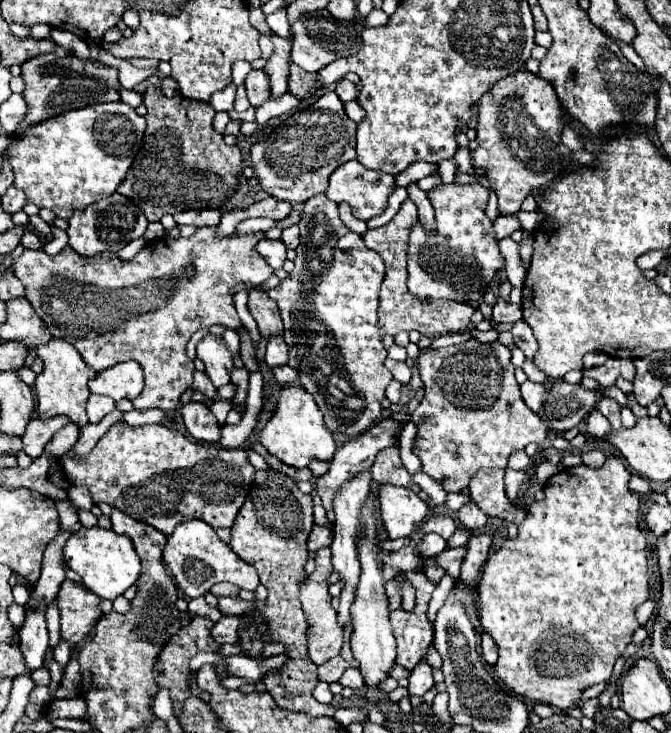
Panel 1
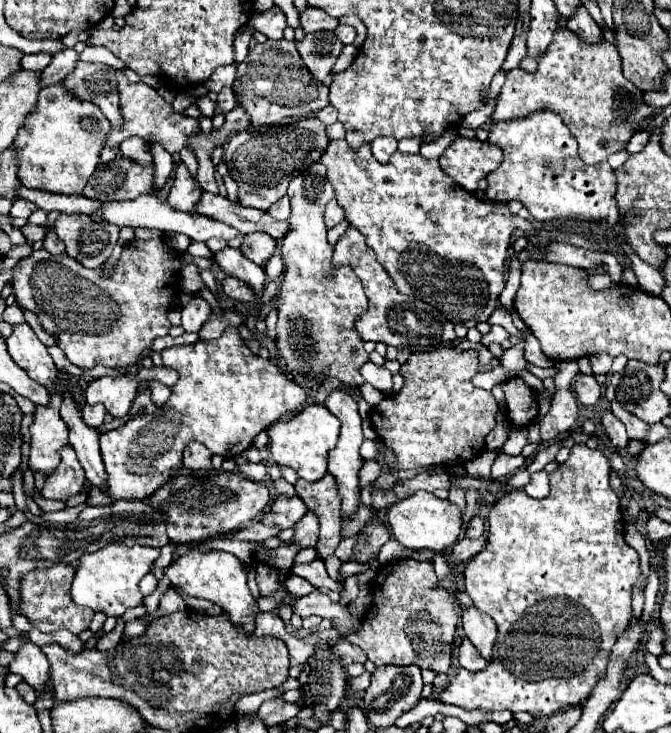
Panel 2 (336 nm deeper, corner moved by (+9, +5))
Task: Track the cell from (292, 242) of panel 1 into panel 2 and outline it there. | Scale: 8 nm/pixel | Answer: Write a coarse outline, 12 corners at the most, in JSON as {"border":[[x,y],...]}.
{"border":[[264,232],[246,234],[240,252],[258,266],[274,254],[276,242]]}

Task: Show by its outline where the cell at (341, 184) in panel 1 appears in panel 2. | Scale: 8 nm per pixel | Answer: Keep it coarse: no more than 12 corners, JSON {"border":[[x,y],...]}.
{"border":[[330,140],[320,162],[398,292],[472,328],[514,230],[438,160]]}

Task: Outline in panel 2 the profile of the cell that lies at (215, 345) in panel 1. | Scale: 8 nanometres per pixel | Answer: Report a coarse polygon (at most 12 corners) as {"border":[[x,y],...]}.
{"border":[[196,292],[182,308],[182,328],[198,332],[212,308]]}

